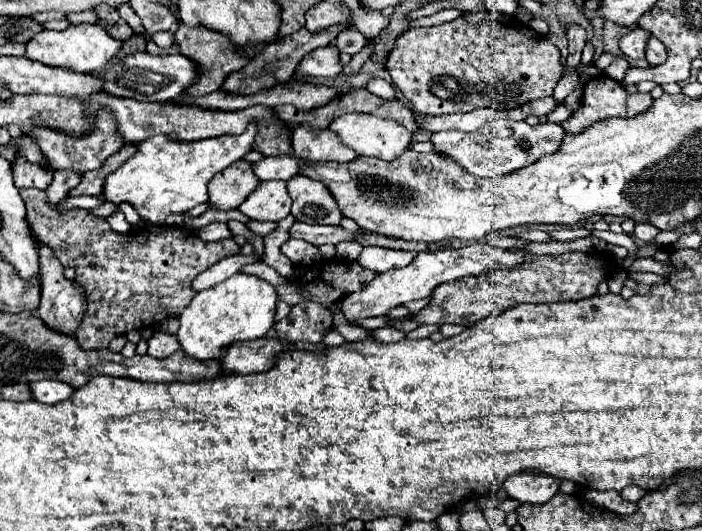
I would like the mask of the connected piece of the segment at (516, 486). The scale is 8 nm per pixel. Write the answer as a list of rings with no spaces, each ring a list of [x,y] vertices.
[[[519,472],[505,480],[505,490],[509,498],[519,500],[521,504],[545,504],[559,492],[559,478],[535,474],[535,472]]]

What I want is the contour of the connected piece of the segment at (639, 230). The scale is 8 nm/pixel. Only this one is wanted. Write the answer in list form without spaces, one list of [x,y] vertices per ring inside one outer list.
[[[635,224],[633,234],[635,234],[635,236],[637,236],[641,242],[651,244],[651,242],[655,240],[655,236],[659,234],[659,230],[657,230],[655,226],[649,226],[649,224]]]

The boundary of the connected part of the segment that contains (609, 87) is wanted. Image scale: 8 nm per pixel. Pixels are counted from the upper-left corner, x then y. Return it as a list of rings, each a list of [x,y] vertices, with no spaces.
[[[599,74],[599,76],[591,78],[585,84],[581,106],[579,106],[579,110],[575,110],[571,114],[569,120],[563,122],[563,130],[569,132],[569,134],[579,134],[585,128],[589,128],[593,122],[603,120],[603,118],[613,118],[613,116],[617,116],[617,118],[631,118],[631,116],[637,116],[639,112],[647,110],[651,106],[651,102],[653,102],[653,98],[649,94],[641,94],[641,92],[627,94],[625,88],[617,80],[613,80],[613,78],[605,76],[605,74]]]

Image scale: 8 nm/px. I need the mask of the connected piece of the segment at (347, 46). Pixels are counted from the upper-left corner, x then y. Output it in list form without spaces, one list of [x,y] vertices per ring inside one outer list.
[[[345,28],[339,36],[337,36],[337,48],[341,50],[341,52],[347,52],[347,54],[357,54],[363,46],[367,44],[367,38],[361,34],[361,32],[357,32],[355,28]]]

